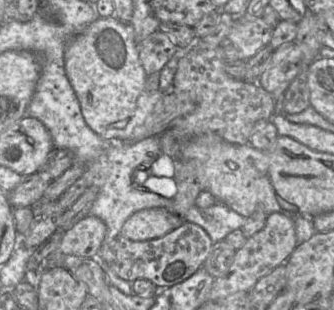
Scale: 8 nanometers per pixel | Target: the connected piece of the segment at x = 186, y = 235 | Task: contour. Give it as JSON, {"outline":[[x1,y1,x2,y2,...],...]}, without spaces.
{"outline":[[185,221,164,236,146,241,132,241,119,234,100,248,96,258,98,257,103,265,107,265,121,279,131,283,136,279,147,279,160,291,193,275,203,266,212,245,213,241,202,227]]}

